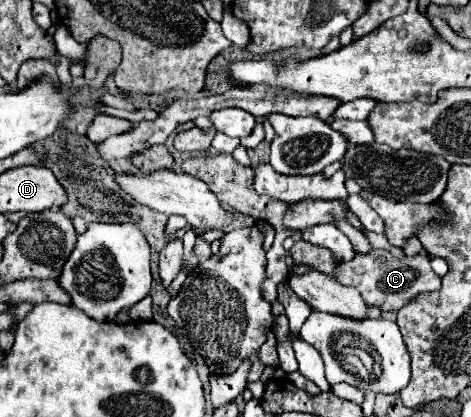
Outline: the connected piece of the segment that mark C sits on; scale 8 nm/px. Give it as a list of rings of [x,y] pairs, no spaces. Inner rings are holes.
[[[422,248],[416,256],[404,258],[392,256],[388,250],[370,250],[368,254],[356,254],[352,260],[340,262],[340,266],[336,268],[336,280],[346,286],[354,286],[366,304],[376,306],[382,312],[396,312],[418,292],[430,292],[430,288],[438,290],[442,286],[442,278],[432,270],[430,260],[432,256],[426,252],[426,248]]]

